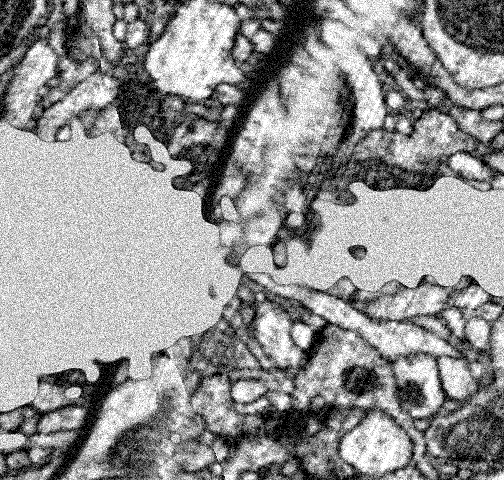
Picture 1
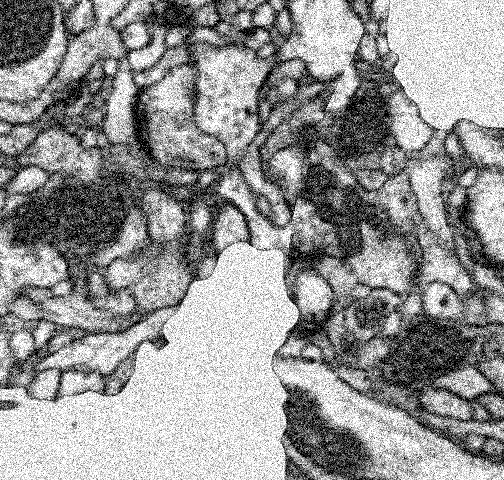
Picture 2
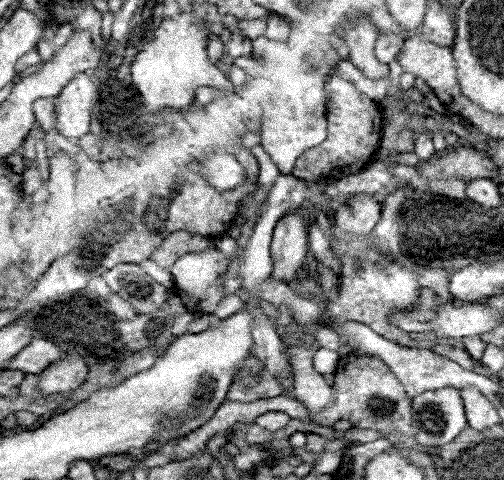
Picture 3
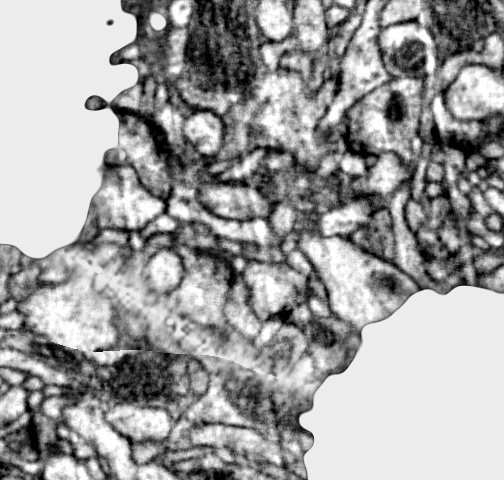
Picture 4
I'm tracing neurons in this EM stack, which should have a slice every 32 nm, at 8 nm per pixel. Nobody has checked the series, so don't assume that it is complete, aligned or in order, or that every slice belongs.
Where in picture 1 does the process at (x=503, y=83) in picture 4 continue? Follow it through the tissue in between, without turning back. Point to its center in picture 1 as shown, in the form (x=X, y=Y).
(x=379, y=446)

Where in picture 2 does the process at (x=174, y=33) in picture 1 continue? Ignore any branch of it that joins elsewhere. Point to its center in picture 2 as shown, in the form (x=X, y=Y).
(x=325, y=35)

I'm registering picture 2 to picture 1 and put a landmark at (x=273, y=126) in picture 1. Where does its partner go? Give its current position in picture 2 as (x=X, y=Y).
(x=211, y=121)

